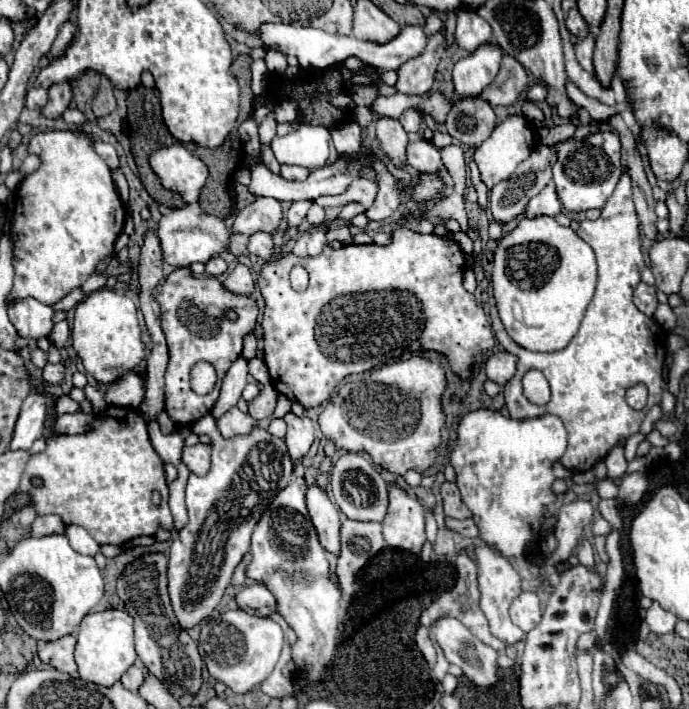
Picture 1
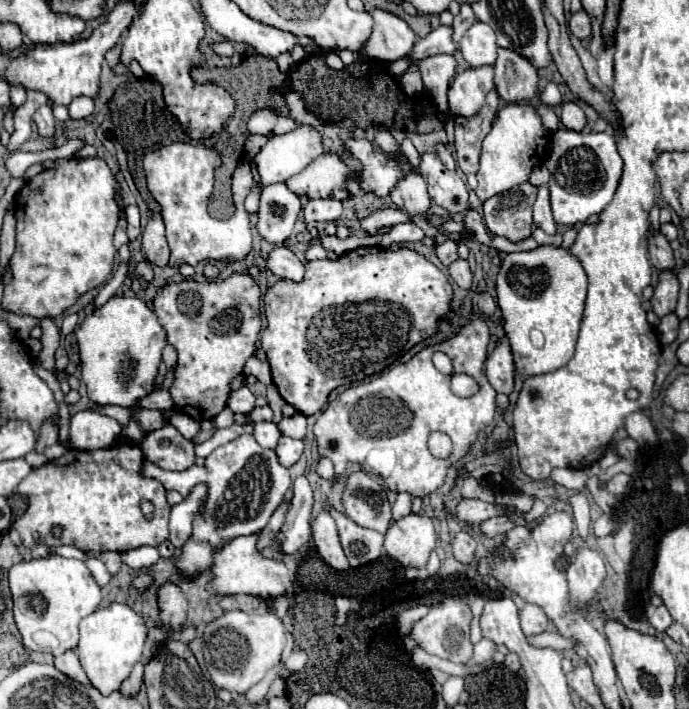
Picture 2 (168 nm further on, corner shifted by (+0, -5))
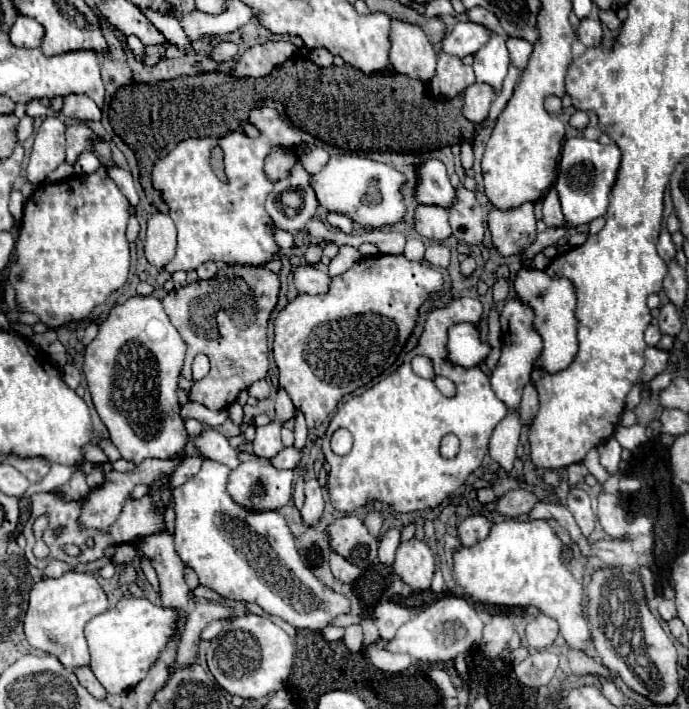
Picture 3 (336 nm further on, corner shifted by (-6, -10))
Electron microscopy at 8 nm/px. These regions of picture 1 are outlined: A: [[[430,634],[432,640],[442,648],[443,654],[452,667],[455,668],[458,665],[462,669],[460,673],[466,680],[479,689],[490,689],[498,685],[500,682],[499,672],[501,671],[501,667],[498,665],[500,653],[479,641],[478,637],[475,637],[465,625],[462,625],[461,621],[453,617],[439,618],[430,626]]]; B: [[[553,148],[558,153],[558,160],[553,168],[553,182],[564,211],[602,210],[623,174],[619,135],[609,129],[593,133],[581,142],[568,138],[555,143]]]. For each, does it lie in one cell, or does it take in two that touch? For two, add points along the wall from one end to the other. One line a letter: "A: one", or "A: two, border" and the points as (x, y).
A: one
B: one

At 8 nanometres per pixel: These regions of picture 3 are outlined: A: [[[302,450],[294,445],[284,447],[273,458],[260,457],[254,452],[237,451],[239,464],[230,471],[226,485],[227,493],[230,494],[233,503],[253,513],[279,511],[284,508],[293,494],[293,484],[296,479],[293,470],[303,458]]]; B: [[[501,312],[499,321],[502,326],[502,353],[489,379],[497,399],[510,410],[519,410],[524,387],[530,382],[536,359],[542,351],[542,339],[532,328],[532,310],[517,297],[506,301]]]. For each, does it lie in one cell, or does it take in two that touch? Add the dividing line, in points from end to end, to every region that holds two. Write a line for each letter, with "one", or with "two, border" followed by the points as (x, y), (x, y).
A: two, border (271, 458), (271, 462), (276, 467), (292, 470)
B: one

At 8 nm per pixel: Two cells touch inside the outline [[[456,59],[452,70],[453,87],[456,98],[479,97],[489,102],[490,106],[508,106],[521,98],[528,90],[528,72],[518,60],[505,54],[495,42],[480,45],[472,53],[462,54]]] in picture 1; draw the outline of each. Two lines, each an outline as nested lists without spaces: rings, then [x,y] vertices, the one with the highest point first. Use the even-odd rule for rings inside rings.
[[[491,41],[472,53],[462,54],[462,59],[458,57],[452,70],[456,98],[472,98],[482,93],[494,81],[504,54],[504,50]]]
[[[504,54],[500,70],[494,81],[477,97],[489,102],[490,106],[508,106],[521,98],[528,90],[528,72],[518,60]]]

